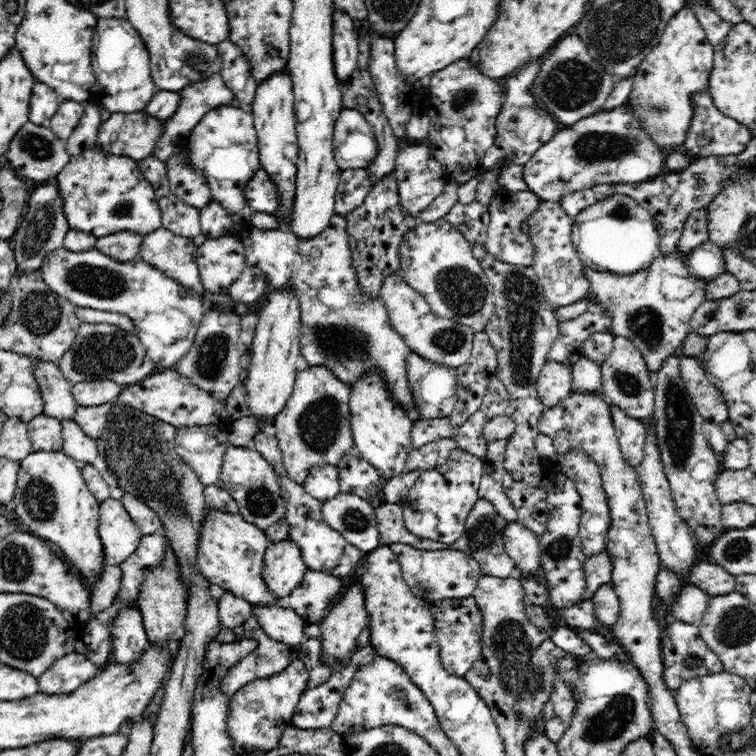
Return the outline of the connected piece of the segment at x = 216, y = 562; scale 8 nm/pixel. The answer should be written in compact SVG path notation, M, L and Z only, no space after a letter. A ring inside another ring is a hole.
M209 510L202 522L196 564L200 572L214 586L242 597L254 606L272 606L278 599L266 588L263 572L263 556L270 545L265 531L244 520L240 513Z

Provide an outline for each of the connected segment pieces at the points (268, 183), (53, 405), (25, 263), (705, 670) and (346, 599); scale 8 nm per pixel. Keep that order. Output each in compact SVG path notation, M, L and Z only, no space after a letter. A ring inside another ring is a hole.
M262 168L258 169L254 173L254 177L247 182L244 197L247 200L247 204L255 212L274 215L281 208L276 184Z
M34 359L34 376L38 381L41 397L43 398L43 412L58 420L73 420L79 404L71 392L71 385L58 363L41 359Z
M54 181L49 182L49 184L42 183L32 186L25 213L20 220L20 226L10 240L17 264L15 278L24 272L38 271L48 254L63 246L70 225L64 217L62 204L64 204L62 203L62 195L60 195L58 185L54 184Z
M676 619L663 629L661 636L662 657L664 657L664 670L662 670L662 680L670 691L676 692L687 680L698 676L707 676L724 671L724 664L720 658L714 654L706 642L702 640L697 624L688 624Z
M359 578L347 590L342 600L330 609L319 623L321 628L322 661L326 665L341 662L363 636L369 624L365 596Z

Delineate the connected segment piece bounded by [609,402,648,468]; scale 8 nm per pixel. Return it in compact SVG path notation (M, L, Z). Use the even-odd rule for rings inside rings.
M609 402L609 407L619 447L626 463L632 468L640 466L645 456L644 442L648 436L648 422L628 416L612 402Z

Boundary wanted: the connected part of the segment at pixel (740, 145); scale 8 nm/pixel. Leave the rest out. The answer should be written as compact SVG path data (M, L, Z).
M701 92L694 95L692 103L694 112L683 142L684 150L687 150L691 157L737 155L754 137L754 132L745 124L740 124L737 120L724 116L713 104L709 93Z

